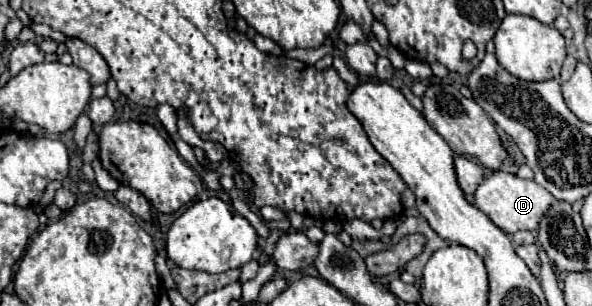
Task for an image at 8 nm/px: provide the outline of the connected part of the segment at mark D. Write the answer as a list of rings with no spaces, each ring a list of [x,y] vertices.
[[[503,170],[485,176],[475,190],[475,206],[489,216],[489,220],[507,234],[515,234],[517,230],[537,230],[541,218],[547,214],[553,196],[543,188],[537,186],[533,180],[523,180],[517,174],[509,174]]]

